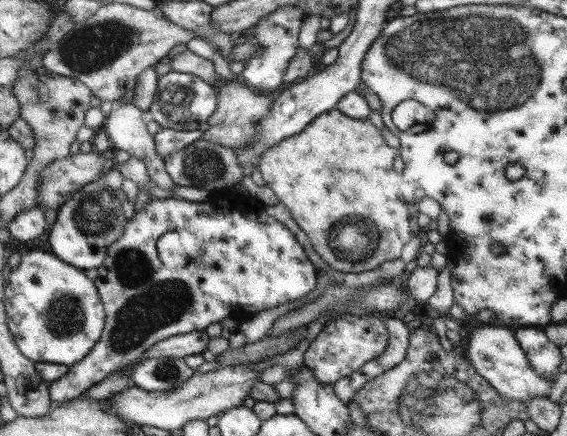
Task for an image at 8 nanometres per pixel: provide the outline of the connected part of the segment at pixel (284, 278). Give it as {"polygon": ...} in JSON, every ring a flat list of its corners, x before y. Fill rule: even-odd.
{"polygon":[[249,196,236,197,238,207,242,209,236,211,235,207,231,209,231,199,228,198,224,207,216,207,208,200,190,203,178,199,154,199,124,223,122,235,107,247,104,261,96,269,98,275,93,281,105,315,101,336,78,363,68,367,60,379,49,382,50,401,60,404,75,399,114,369,120,369,140,357,148,347,161,339,205,330,210,323,220,322,225,317,243,320,262,309,274,309,286,301,303,298,314,289,317,278,315,268,288,228,266,215,265,205,258,200],[178,229,202,237,202,247,194,257,194,263,189,262,188,267,180,270,168,270,157,256,156,240,163,233]]}

